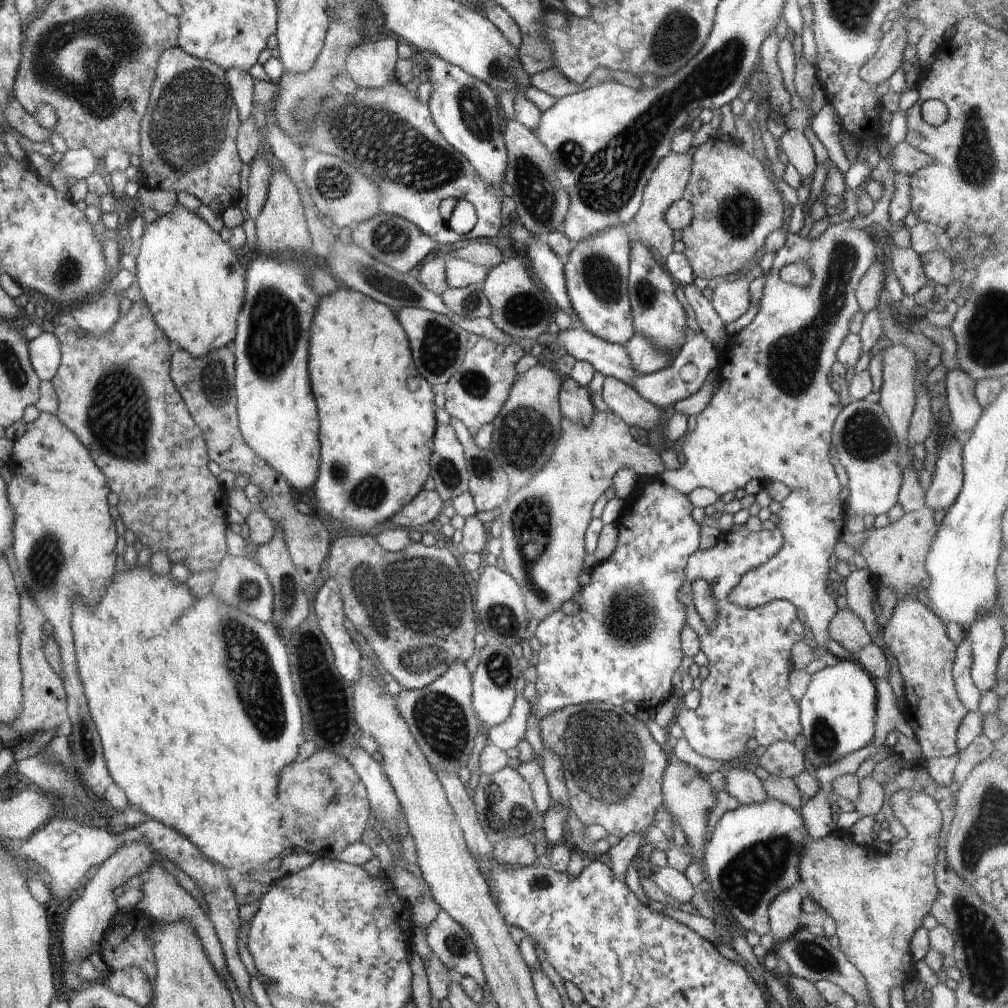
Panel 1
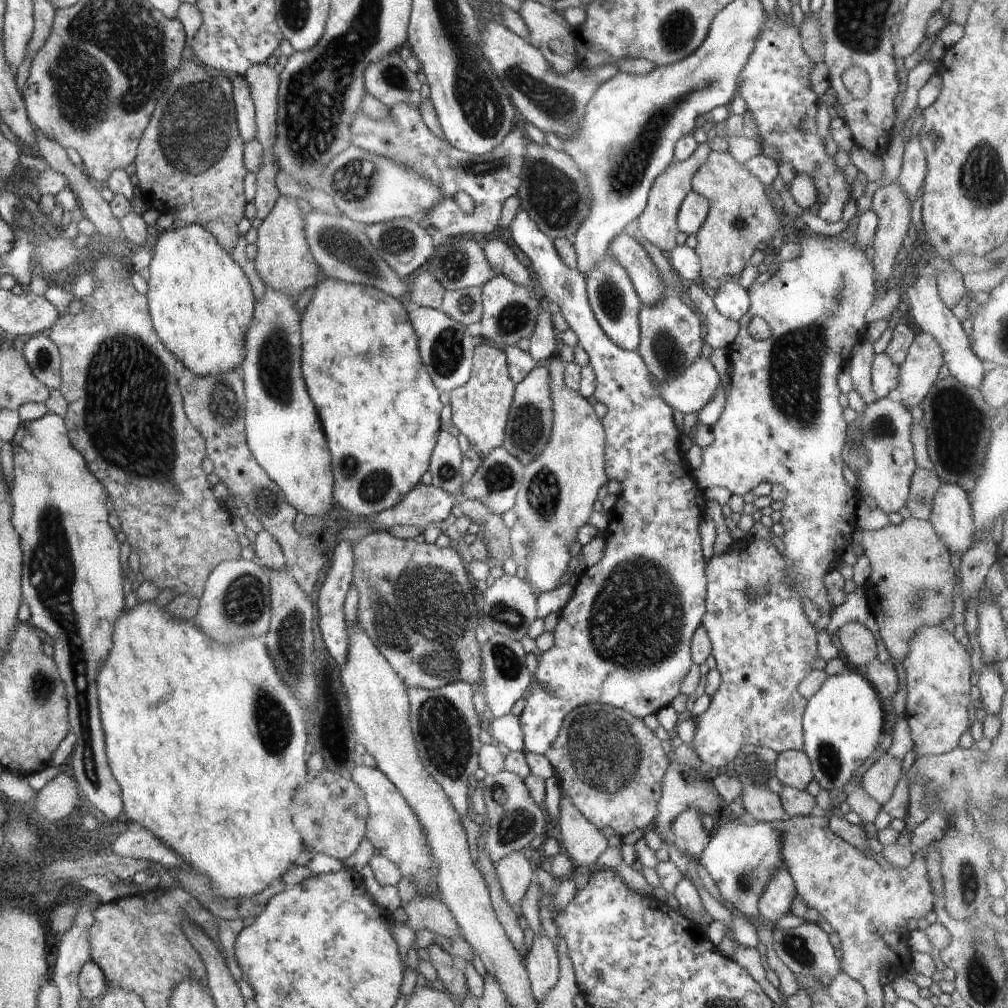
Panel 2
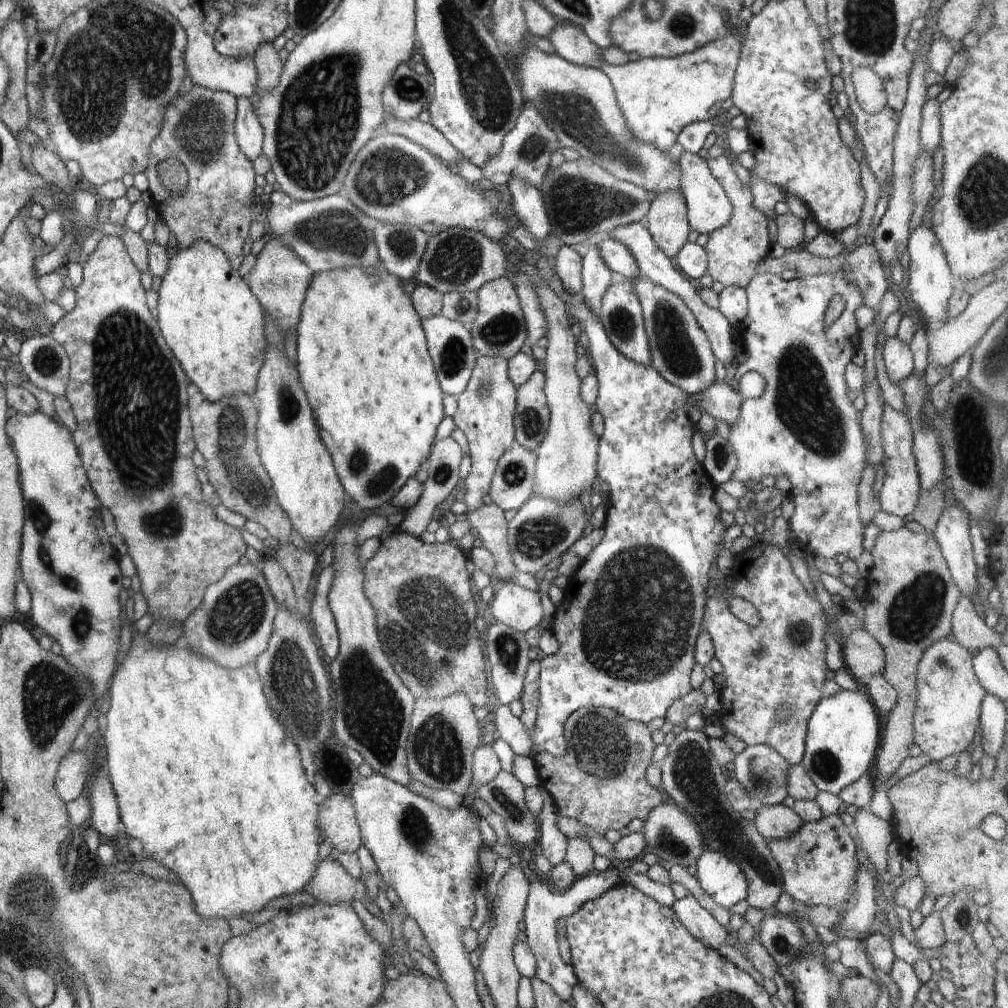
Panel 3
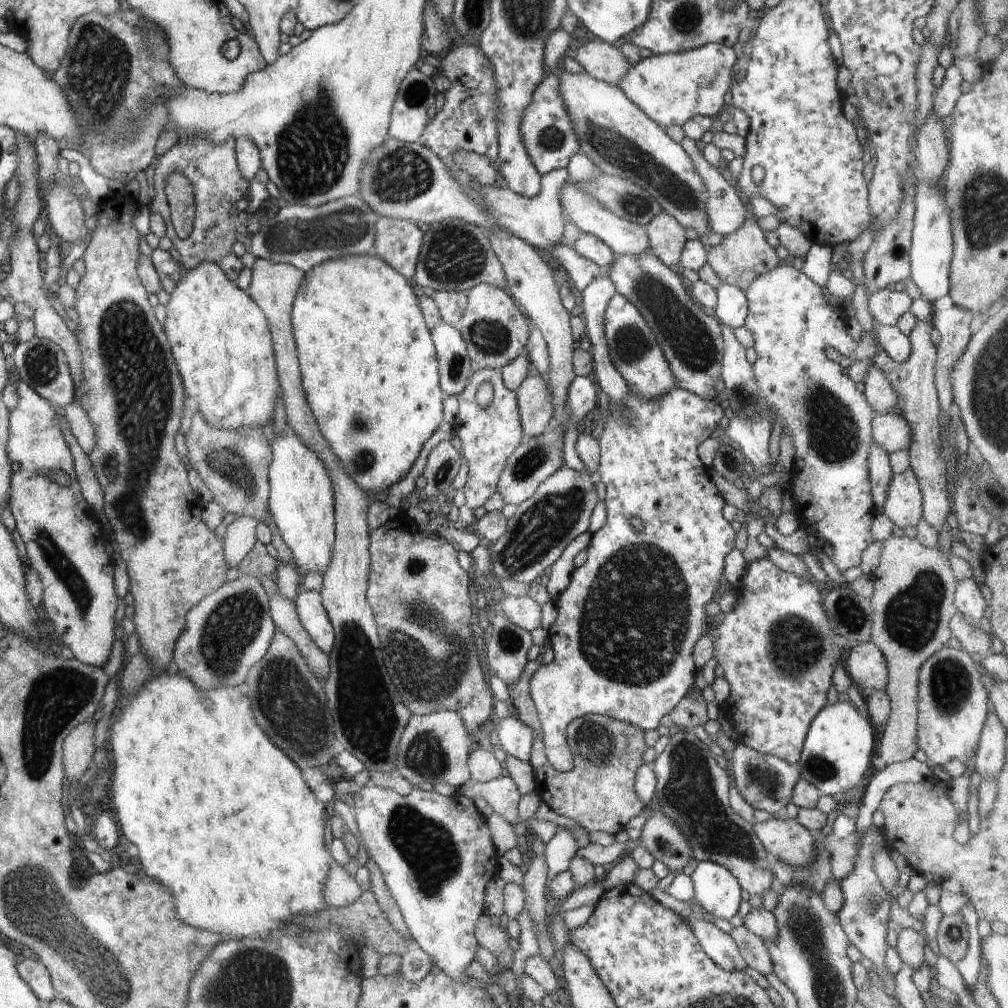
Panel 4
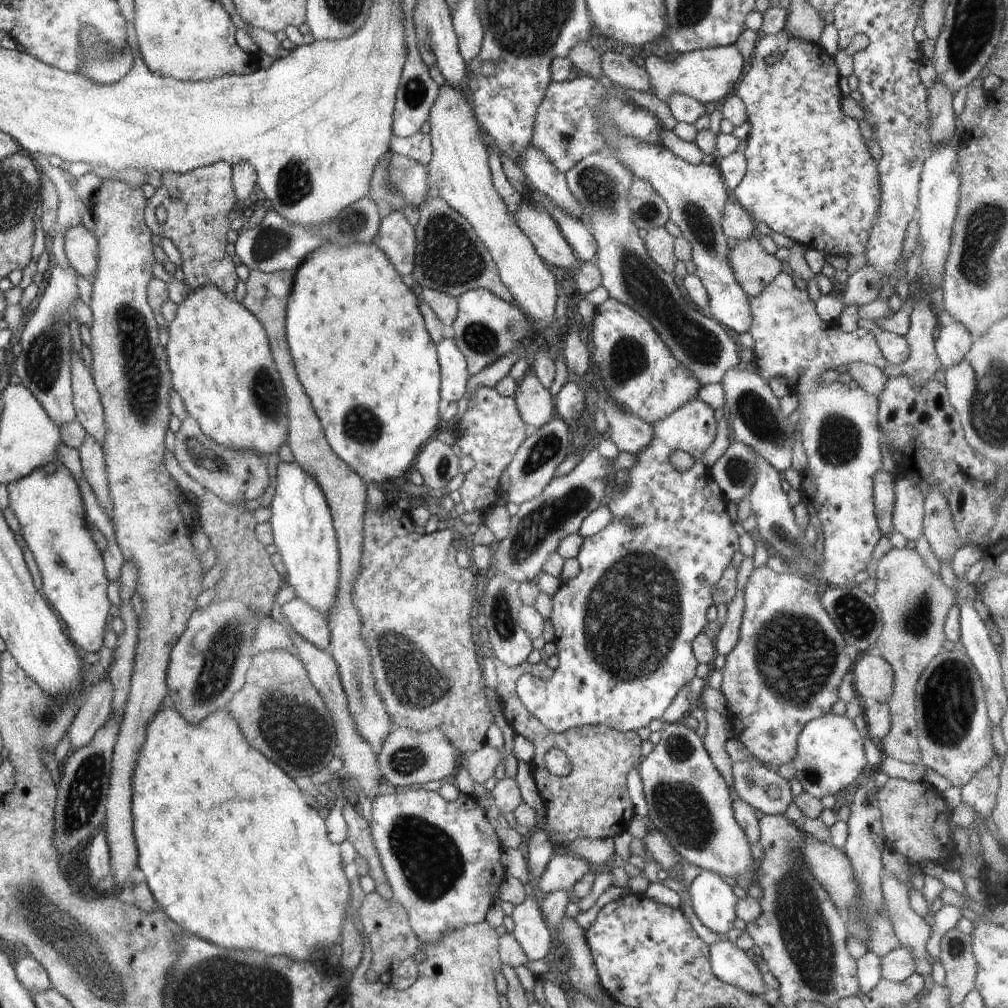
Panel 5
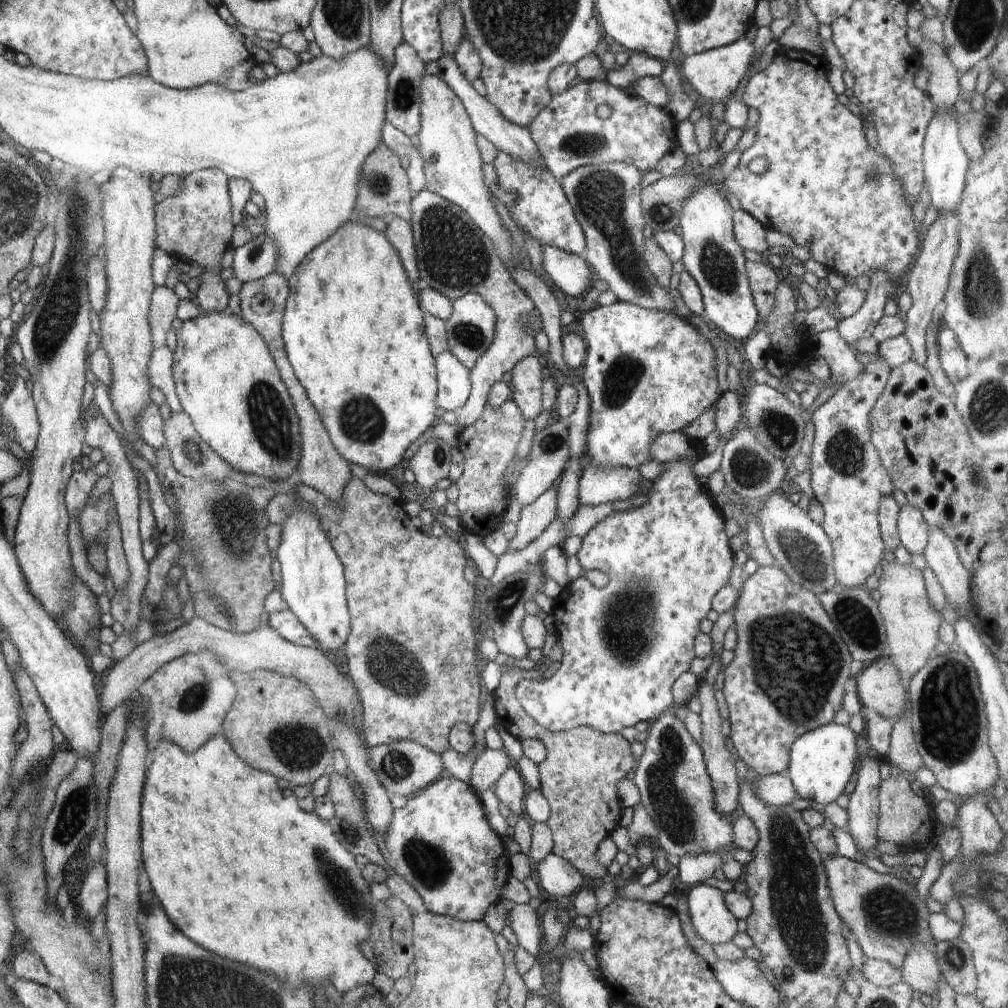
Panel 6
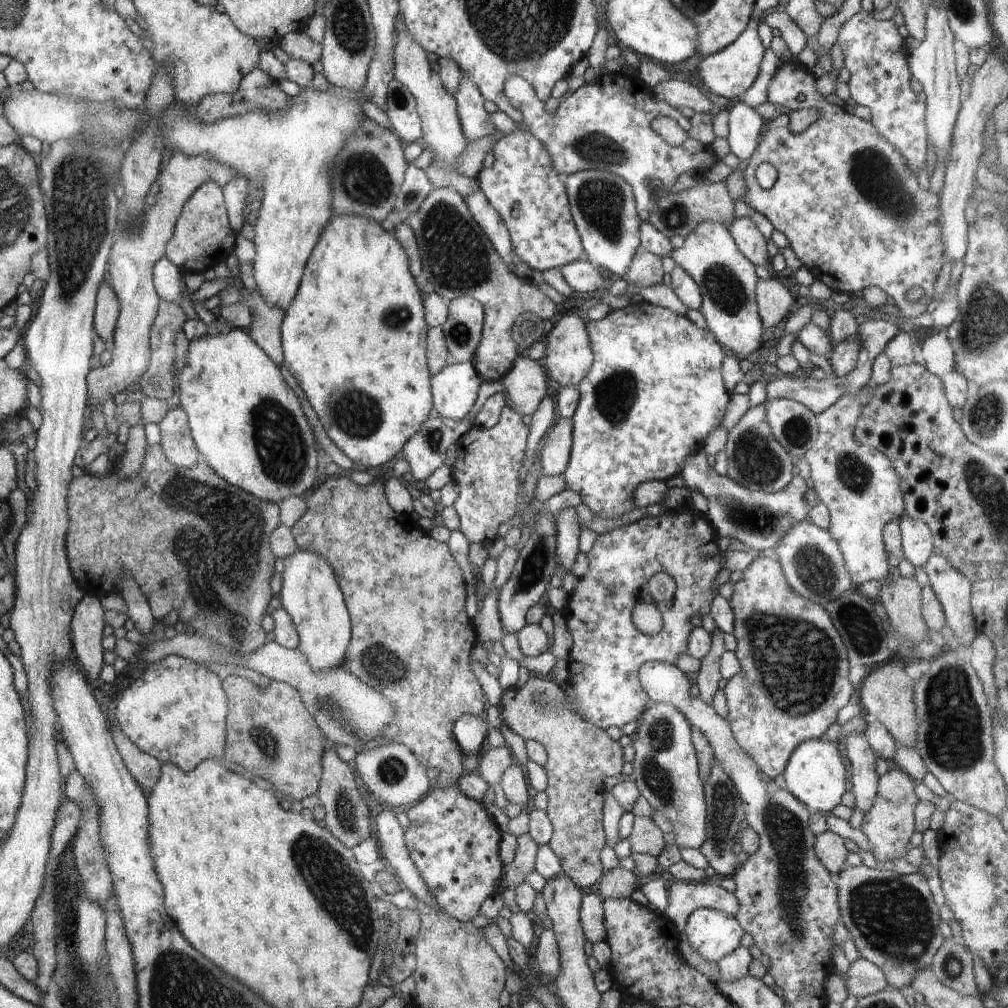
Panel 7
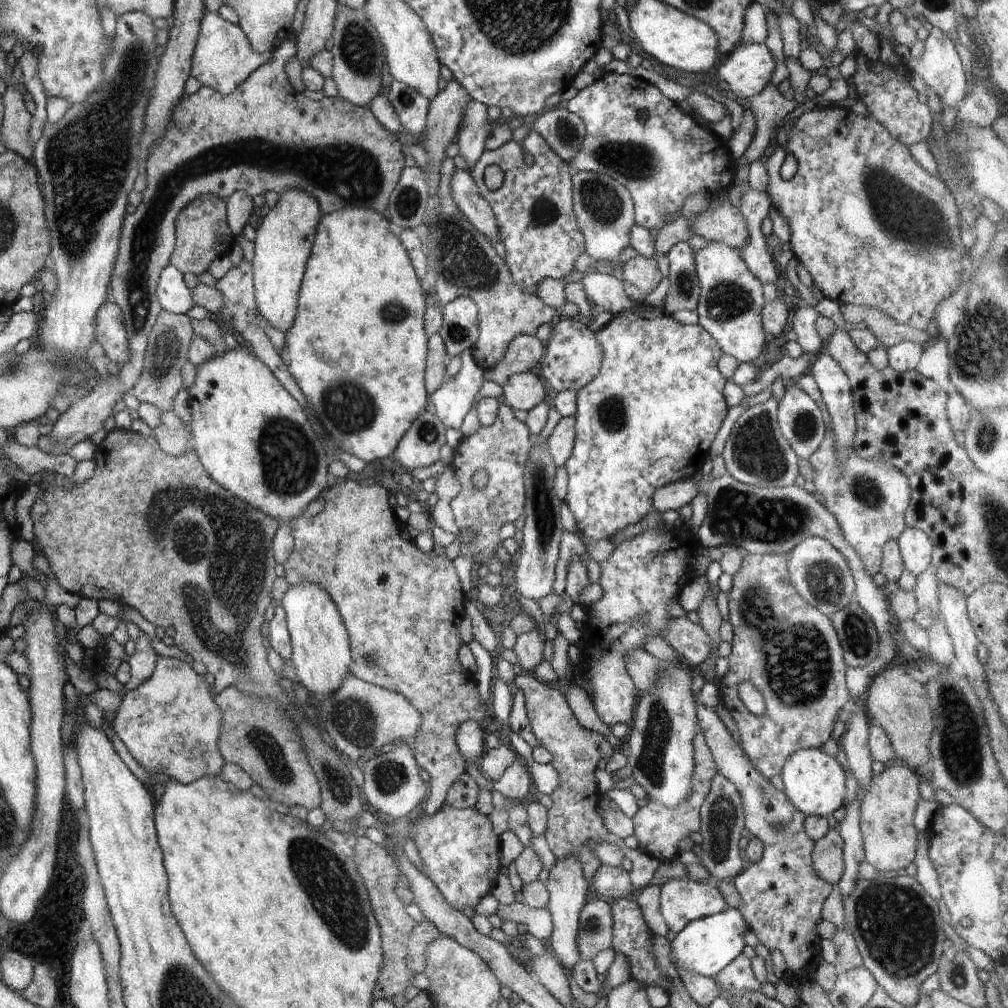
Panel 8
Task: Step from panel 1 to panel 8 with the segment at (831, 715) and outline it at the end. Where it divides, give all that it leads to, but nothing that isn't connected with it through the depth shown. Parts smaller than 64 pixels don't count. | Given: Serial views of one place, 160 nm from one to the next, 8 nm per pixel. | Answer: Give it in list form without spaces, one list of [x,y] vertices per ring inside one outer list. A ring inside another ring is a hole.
[[[800,749],[791,754],[782,767],[780,776],[783,778],[784,794],[805,816],[828,818],[833,812],[844,806],[846,786],[844,770],[835,758],[822,752],[822,749]]]

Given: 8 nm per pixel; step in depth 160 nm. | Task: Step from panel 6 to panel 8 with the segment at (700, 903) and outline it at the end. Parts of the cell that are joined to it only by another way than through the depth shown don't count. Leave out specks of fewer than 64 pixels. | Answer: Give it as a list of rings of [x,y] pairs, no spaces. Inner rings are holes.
[[[726,909],[721,913],[693,920],[670,939],[670,958],[675,969],[684,969],[690,974],[713,978],[725,969],[746,946],[743,932],[747,922],[738,909]]]

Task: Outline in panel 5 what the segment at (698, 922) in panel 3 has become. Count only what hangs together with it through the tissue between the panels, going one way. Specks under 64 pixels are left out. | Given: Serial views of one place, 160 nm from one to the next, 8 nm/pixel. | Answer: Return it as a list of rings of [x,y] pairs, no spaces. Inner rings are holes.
[[[720,937],[717,943],[710,945],[709,952],[711,954],[711,969],[716,978],[748,994],[757,997],[764,996],[766,984],[762,980],[762,975],[753,961],[752,955],[749,954],[750,952],[740,950],[735,943],[731,943],[724,937]]]

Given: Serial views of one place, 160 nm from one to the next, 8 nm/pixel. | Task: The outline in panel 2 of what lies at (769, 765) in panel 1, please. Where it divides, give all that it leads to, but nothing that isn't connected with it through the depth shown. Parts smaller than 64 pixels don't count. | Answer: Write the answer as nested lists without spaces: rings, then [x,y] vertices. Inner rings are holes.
[[[788,751],[778,755],[774,766],[774,774],[782,786],[806,791],[806,787],[815,780],[808,756],[804,751]]]

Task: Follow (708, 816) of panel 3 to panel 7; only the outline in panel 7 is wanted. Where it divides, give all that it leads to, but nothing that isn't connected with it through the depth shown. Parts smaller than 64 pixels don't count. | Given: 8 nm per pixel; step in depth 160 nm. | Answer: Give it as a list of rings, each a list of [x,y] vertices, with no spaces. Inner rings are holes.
[[[652,703],[640,716],[638,726],[632,734],[632,746],[635,750],[631,762],[631,779],[636,783],[640,794],[648,800],[654,811],[660,812],[674,826],[675,843],[679,848],[699,849],[707,837],[707,825],[704,782],[700,778],[696,749],[692,742],[692,726],[679,710],[668,703]]]

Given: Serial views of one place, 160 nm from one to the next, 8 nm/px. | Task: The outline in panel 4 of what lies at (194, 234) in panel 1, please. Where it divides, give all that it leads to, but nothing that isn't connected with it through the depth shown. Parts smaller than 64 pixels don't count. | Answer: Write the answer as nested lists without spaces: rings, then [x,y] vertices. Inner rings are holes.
[[[200,262],[196,268],[182,273],[182,278],[178,280],[176,288],[170,292],[170,300],[165,307],[166,322],[164,322],[163,328],[168,338],[172,357],[176,362],[178,372],[180,372],[180,380],[182,380],[184,392],[186,392],[186,397],[192,396],[192,398],[196,398],[198,411],[200,414],[204,414],[204,418],[210,422],[210,426],[230,430],[230,428],[240,428],[240,426],[262,426],[262,424],[270,422],[275,412],[276,398],[281,392],[281,387],[277,380],[277,367],[269,325],[264,312],[260,310],[256,302],[244,290],[240,290],[237,282],[232,282],[230,276],[224,274],[224,270],[220,270],[220,266],[216,262]]]

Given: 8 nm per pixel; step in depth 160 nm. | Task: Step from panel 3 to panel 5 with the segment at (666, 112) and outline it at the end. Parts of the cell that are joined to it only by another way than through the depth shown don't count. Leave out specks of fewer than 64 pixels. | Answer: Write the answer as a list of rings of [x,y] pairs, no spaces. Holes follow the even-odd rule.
[[[728,45],[684,53],[674,62],[666,62],[656,55],[650,55],[645,58],[644,68],[653,88],[652,94],[660,100],[665,102],[672,93],[686,93],[705,105],[734,93],[734,83],[744,70],[744,59],[736,45]]]

